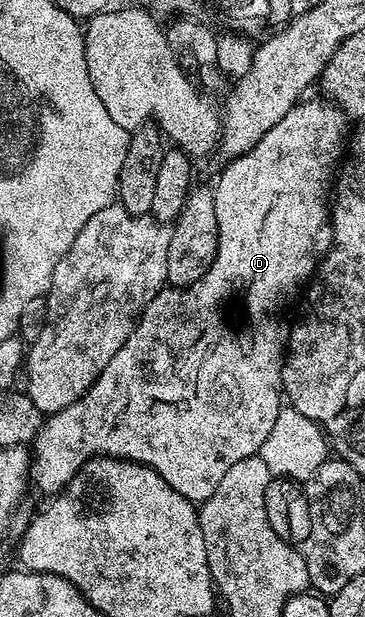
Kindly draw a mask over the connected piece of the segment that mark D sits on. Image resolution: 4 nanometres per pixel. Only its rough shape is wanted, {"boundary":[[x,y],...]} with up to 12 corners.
{"boundary":[[301,101],[214,183],[218,253],[32,440],[199,505],[282,408],[346,143]]}

